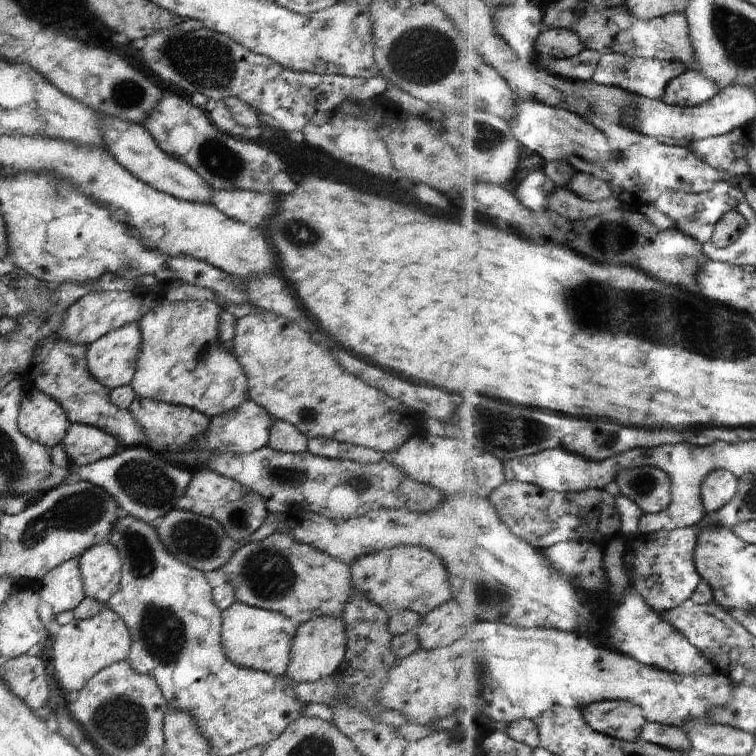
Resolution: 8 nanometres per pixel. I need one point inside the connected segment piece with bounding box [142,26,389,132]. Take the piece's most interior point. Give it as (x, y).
(209, 62)

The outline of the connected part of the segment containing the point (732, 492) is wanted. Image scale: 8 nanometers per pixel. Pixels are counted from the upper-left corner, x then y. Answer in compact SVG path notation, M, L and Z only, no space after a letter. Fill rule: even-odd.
M716 470L710 473L703 486L704 504L708 514L722 510L740 490L741 479L731 470Z

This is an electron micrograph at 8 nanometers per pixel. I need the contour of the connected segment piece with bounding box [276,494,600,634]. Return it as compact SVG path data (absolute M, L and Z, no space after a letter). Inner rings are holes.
M462 494L453 497L445 496L436 508L422 516L420 513L404 508L378 509L345 521L333 521L318 513L294 510L277 515L276 521L278 532L289 534L298 542L314 547L332 558L345 562L348 566L357 558L377 553L382 549L402 546L402 544L430 548L430 552L440 556L442 562L446 564L448 578L452 584L452 596L458 606L468 612L468 616L474 616L474 610L478 610L478 616L482 620L508 622L508 624L529 629L532 626L556 627L563 631L570 630L574 634L586 634L590 630L600 628L599 619L596 617L596 603L590 604L586 600L584 592L574 583L573 575L562 574L562 571L553 566L553 560L544 554L544 550L516 536L516 533L504 522L498 507L489 497L474 495L472 498ZM462 558L468 558L468 564L462 564Z

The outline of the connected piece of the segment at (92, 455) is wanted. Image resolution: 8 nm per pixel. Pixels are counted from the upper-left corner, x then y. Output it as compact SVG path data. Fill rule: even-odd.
M71 423L61 446L70 463L89 465L114 455L120 444L114 436L95 426Z

